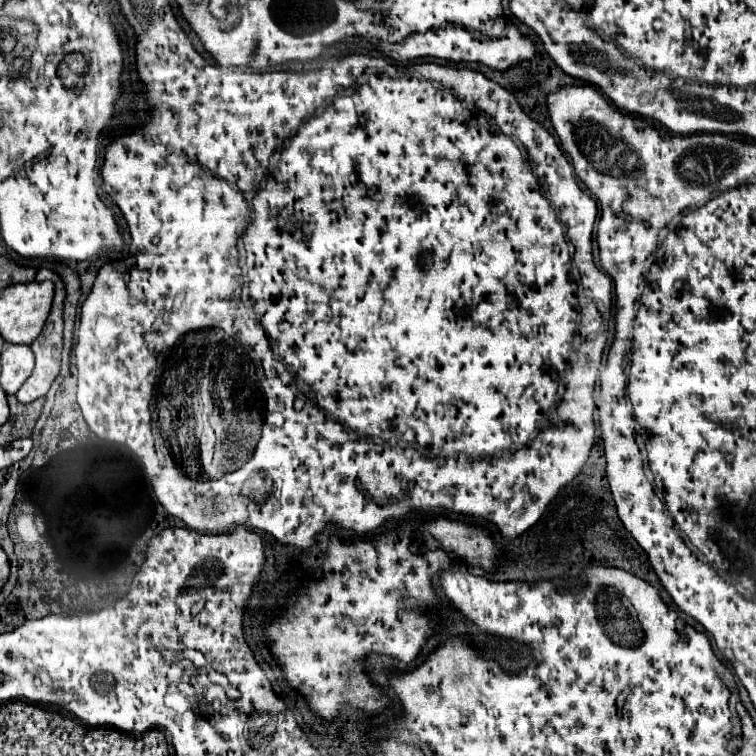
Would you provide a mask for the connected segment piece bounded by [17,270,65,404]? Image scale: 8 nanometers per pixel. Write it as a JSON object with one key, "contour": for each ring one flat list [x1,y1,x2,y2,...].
{"contour":[[39,270,37,276,35,276,35,282,45,282,45,280,51,280,55,284,55,298,53,298,53,306,51,306,51,312,49,312,49,318,43,326,43,332,37,336,37,340,31,344,31,350,35,354,35,368,33,368,33,374,25,380,25,384,19,388,17,392,17,400,27,404,27,402,33,402,41,396,45,396,53,384,53,380,57,378,59,374,59,368,61,368,61,348,63,348,63,318,61,318,61,308,63,308,63,298,65,298,65,288,63,288,63,282,61,278,51,272,51,270]]}

